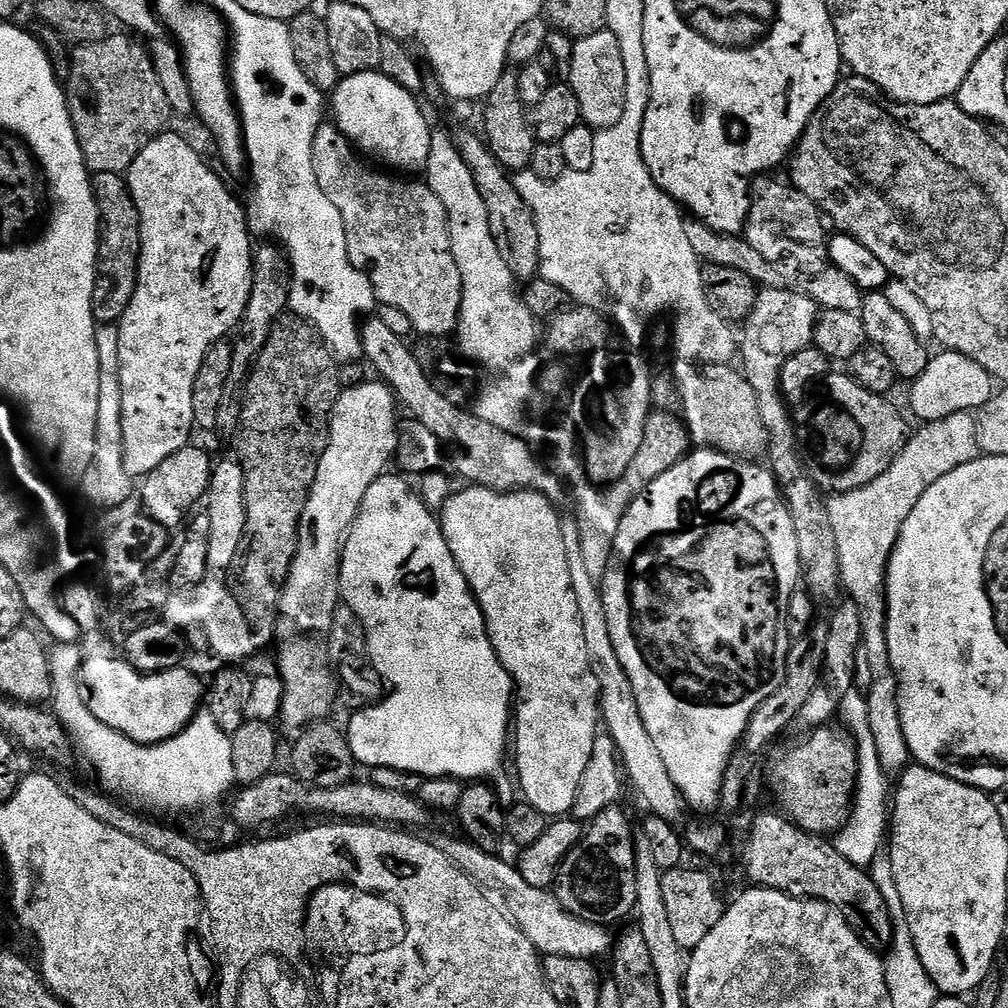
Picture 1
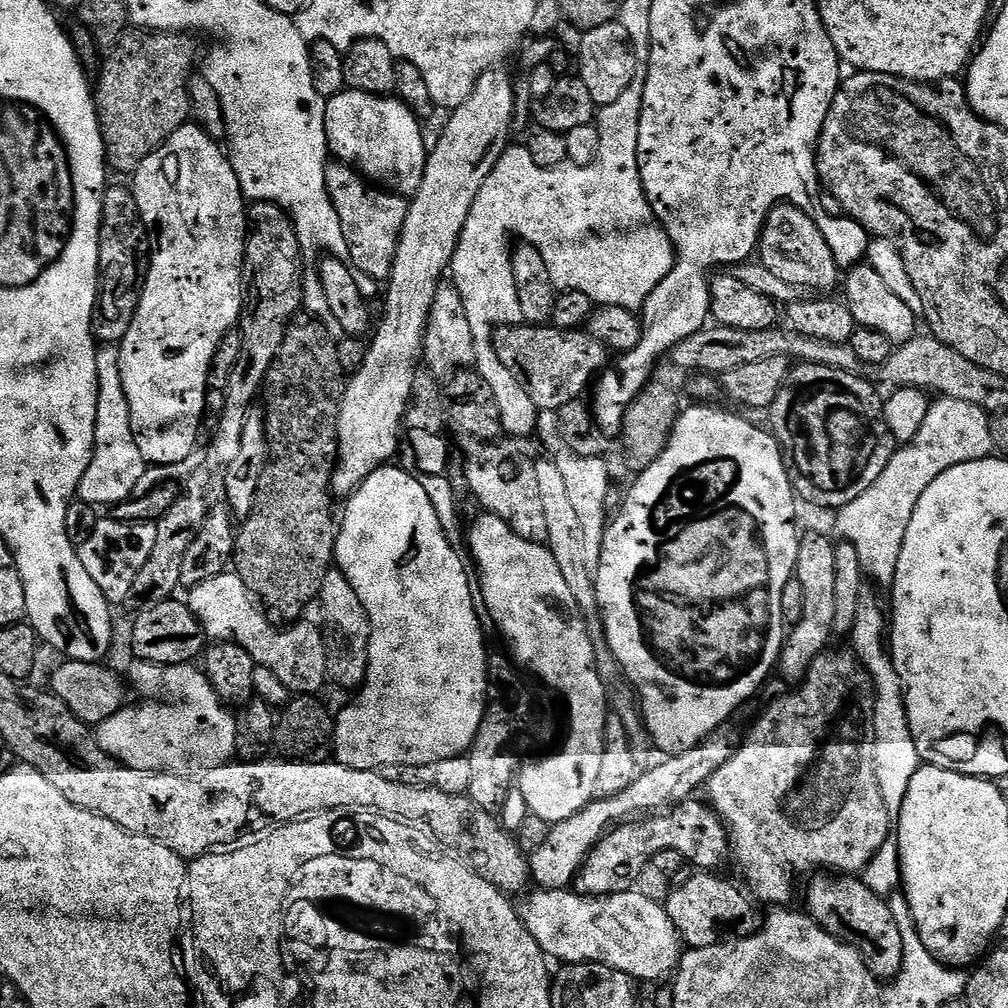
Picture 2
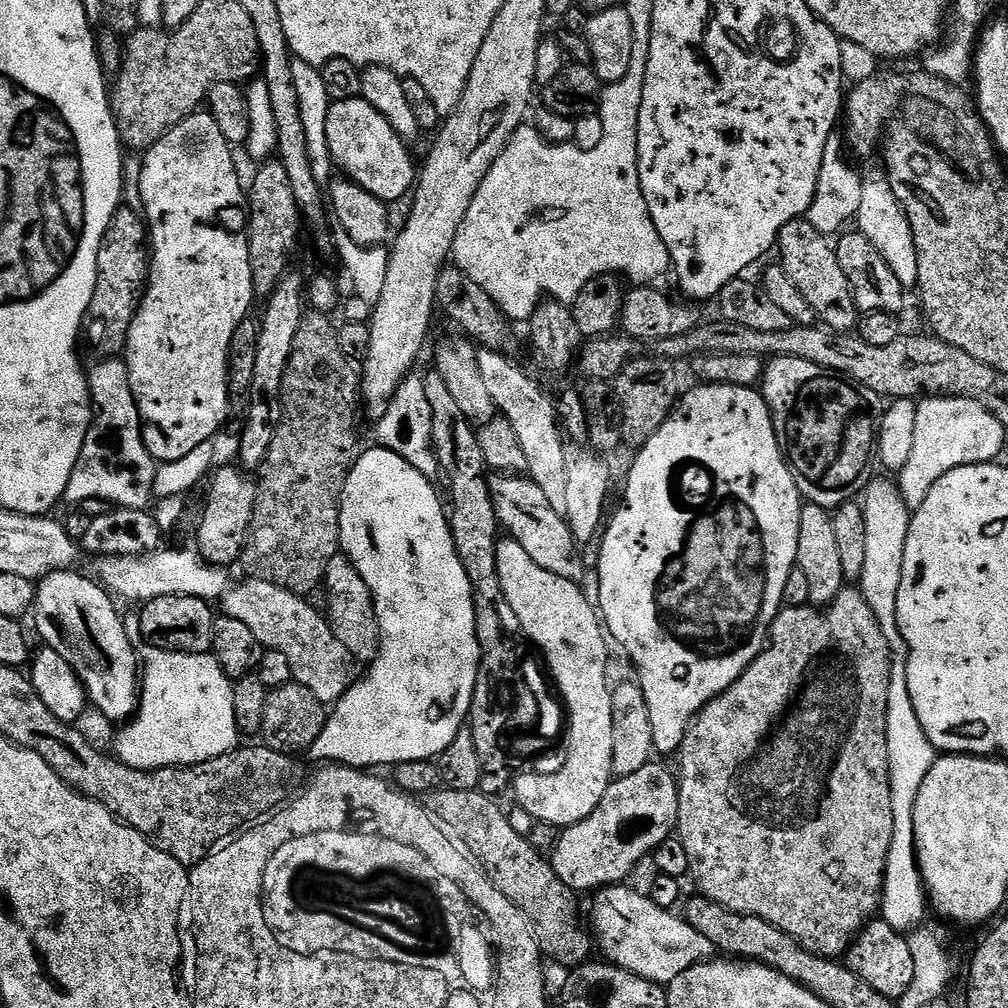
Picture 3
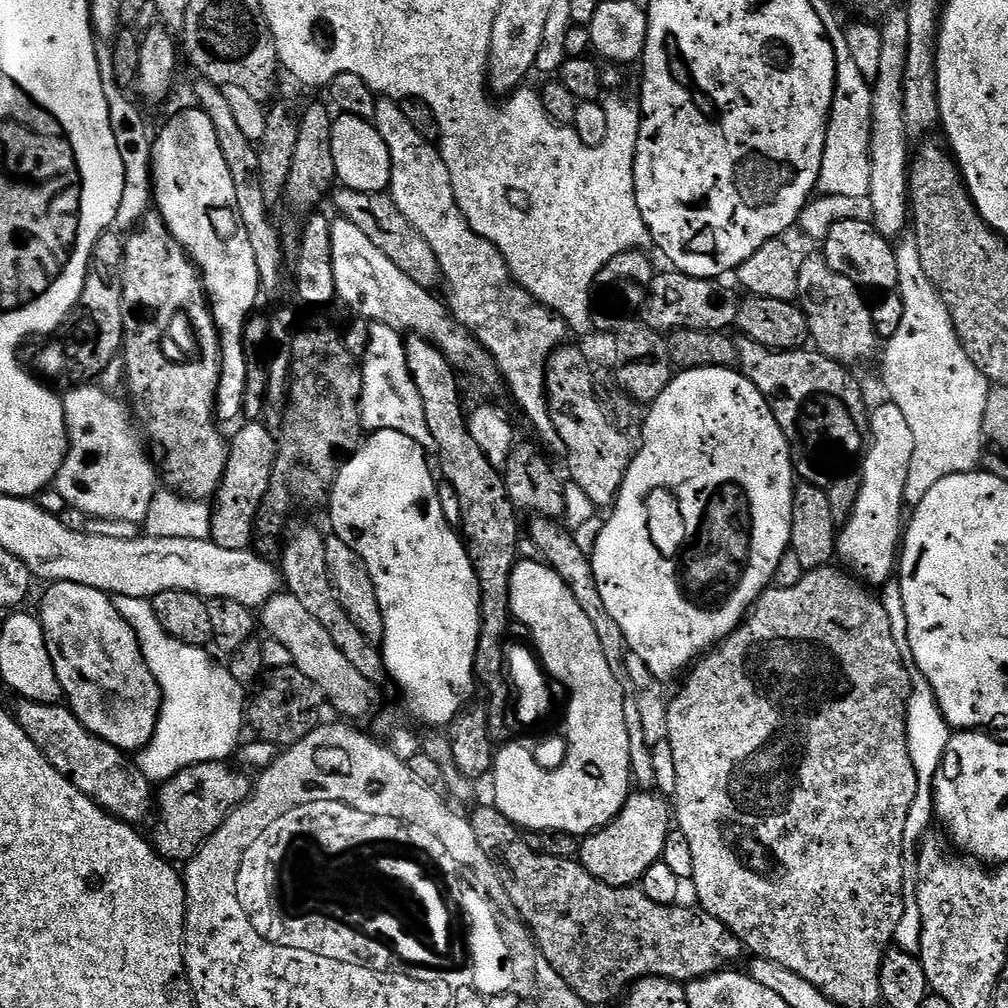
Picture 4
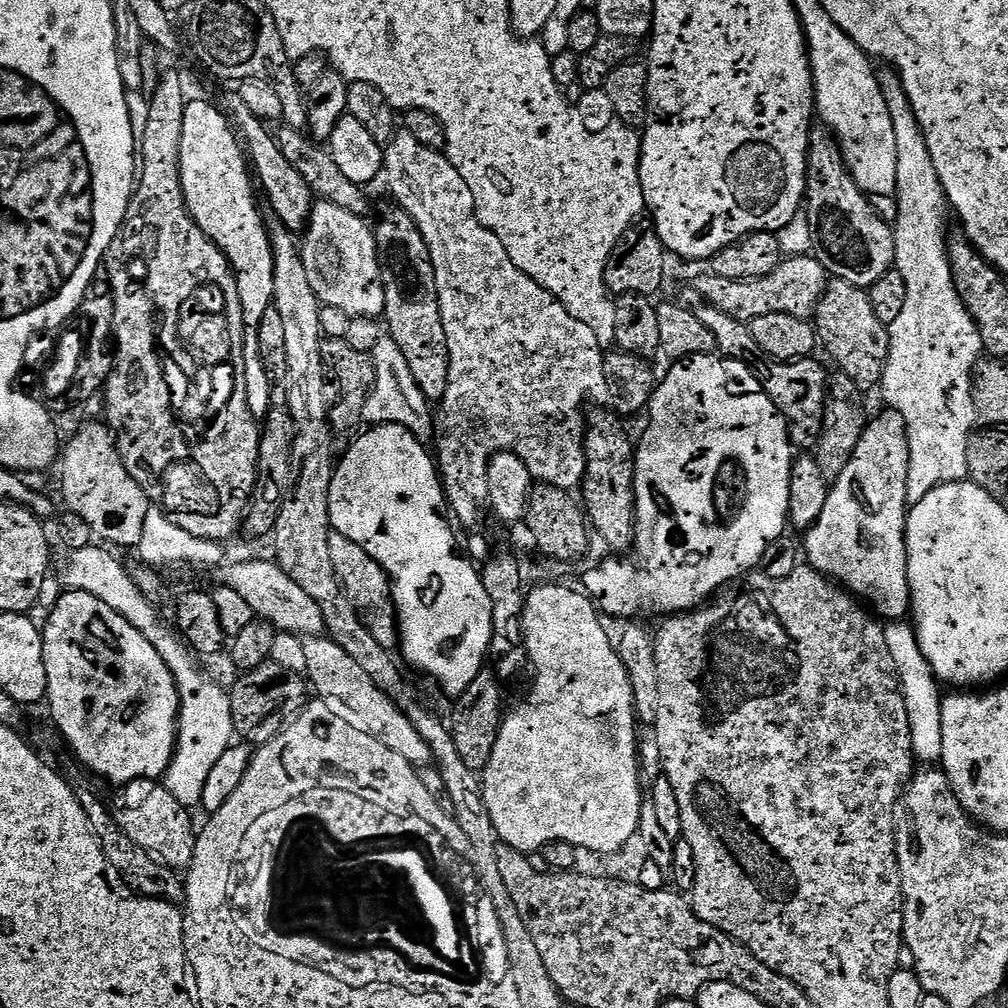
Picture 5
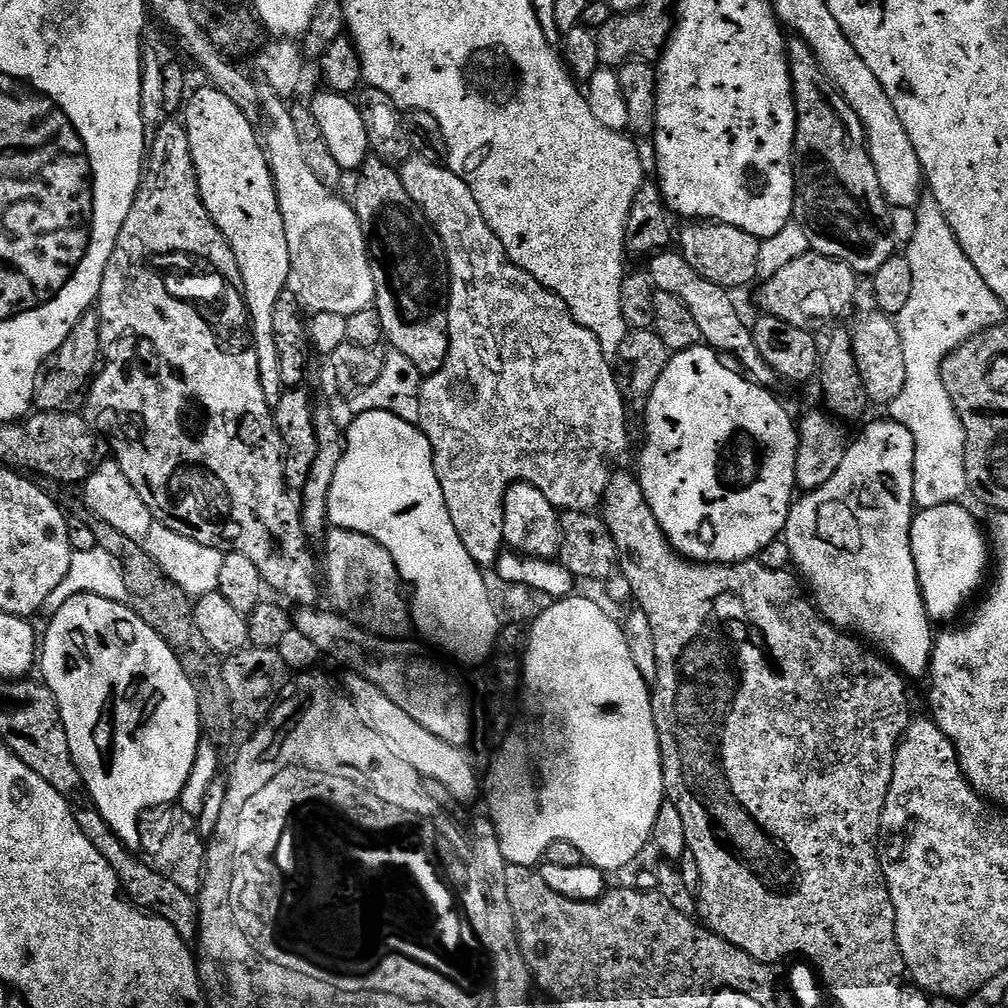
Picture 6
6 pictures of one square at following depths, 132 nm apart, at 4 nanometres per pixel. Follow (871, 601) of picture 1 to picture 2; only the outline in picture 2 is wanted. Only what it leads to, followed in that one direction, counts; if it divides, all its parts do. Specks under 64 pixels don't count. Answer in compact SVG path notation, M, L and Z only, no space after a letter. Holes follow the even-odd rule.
M940 398L935 402L937 404L929 403L927 405L918 434L914 434L912 441L897 447L893 452L886 470L882 470L882 474L878 474L878 482L874 482L874 486L870 486L870 490L866 490L858 498L854 498L854 502L850 502L835 513L837 532L835 535L837 537L840 535L841 541L852 544L854 550L858 550L858 562L862 564L865 577L873 585L881 584L884 590L892 587L898 566L898 554L902 550L902 542L906 538L906 526L910 526L910 518L914 518L914 506L918 506L918 498L922 498L922 494L926 494L926 486L930 486L930 482L934 482L934 478L938 478L938 474L942 474L962 462L989 459L994 452L994 424L989 413L970 402L961 400Z

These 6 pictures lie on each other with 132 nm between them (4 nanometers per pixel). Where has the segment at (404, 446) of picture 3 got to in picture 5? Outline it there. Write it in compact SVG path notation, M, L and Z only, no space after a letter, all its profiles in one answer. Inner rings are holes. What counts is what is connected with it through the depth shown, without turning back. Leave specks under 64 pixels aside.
M385 334L370 355L375 362L376 382L371 394L368 395L366 406L363 408L363 421L370 426L377 424L401 425L408 432L414 434L420 443L429 443L431 434L433 437L436 430L434 412L433 409L432 412L430 410L431 403L419 390L410 366L407 365L406 358L403 357L398 344L394 342L392 336Z

